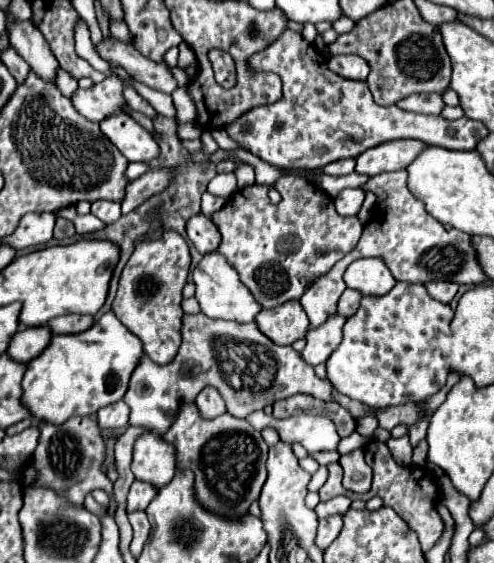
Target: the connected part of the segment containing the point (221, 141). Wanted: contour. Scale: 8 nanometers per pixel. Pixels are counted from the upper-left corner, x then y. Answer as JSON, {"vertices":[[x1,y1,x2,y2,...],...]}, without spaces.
{"vertices":[[212,130,212,138,216,140,216,144,220,148,226,148,226,150,232,150,232,148,238,148,238,144,234,140,230,140,230,136,226,134,226,130]]}

